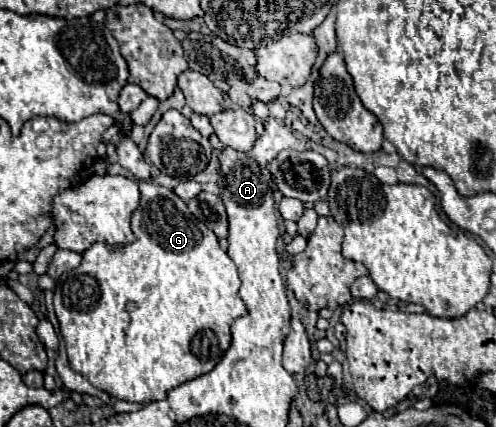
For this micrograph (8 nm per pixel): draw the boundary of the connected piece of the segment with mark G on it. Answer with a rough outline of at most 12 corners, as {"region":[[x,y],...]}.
{"region":[[140,182],[132,244],[82,254],[54,310],[70,368],[126,402],[214,370],[234,262]]}

